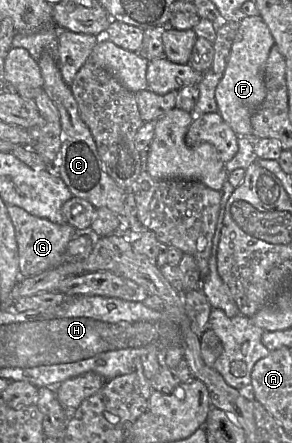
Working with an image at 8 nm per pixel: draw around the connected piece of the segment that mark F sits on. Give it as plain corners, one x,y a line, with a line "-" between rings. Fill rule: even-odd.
239,16
239,26
230,55
216,90
215,100
223,120
239,137
252,138
251,116
266,97
264,69
271,48
275,44
273,35
262,17

